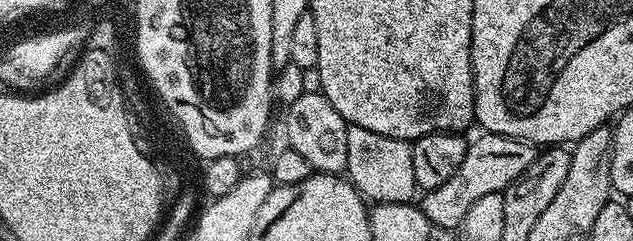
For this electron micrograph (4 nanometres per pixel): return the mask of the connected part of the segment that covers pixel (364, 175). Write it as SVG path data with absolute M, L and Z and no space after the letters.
M349 126L346 144L347 178L365 200L379 203L411 203L417 198L414 157L409 140L386 137L382 133L374 133L374 129Z

